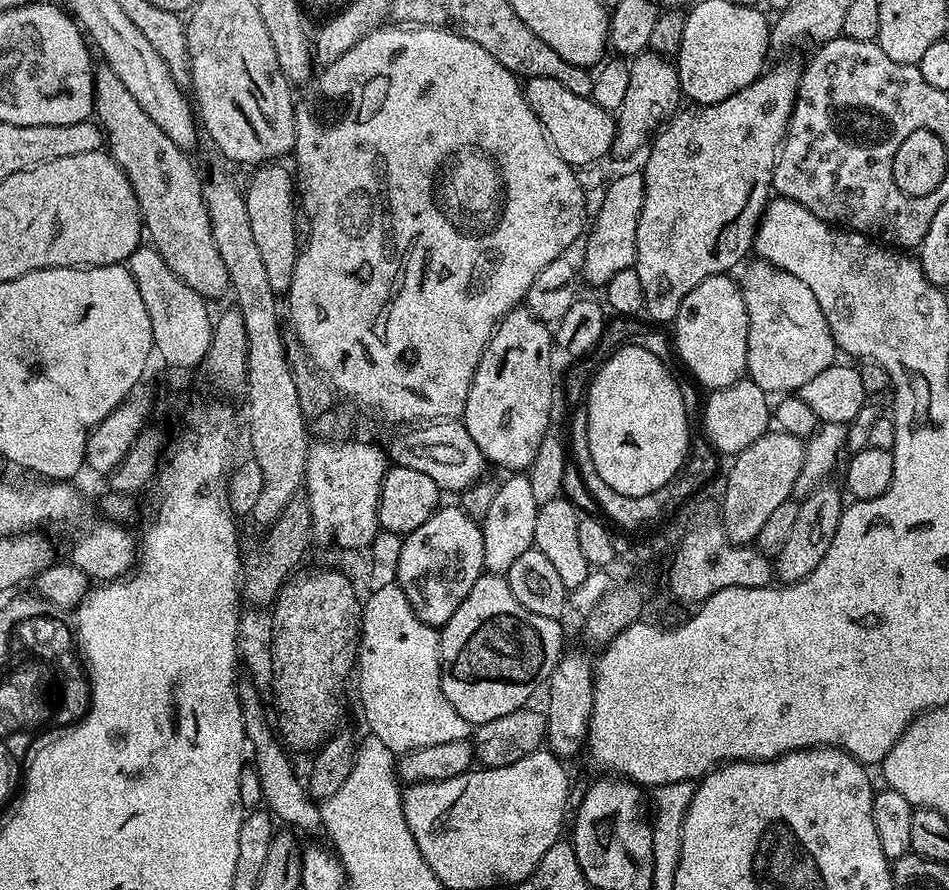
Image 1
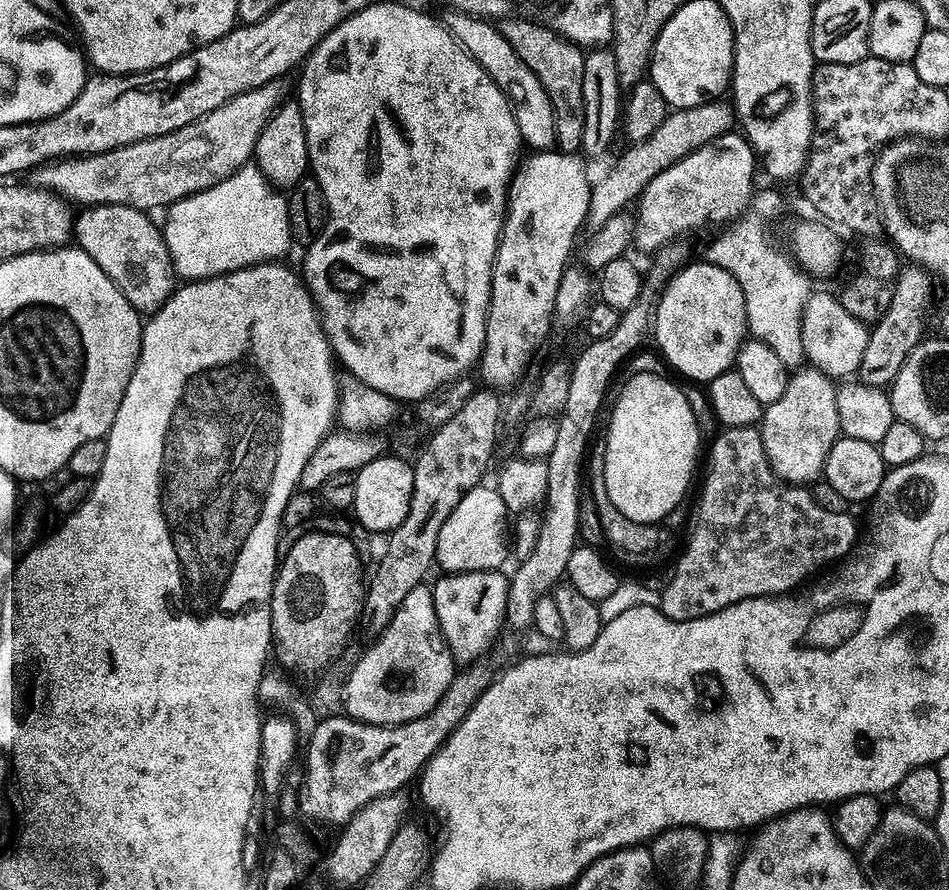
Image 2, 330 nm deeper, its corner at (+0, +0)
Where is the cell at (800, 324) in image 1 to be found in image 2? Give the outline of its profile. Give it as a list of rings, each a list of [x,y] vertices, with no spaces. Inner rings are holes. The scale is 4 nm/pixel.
[[[813,291],[805,306],[801,321],[801,344],[807,361],[833,378],[848,378],[859,373],[862,350],[868,345],[869,329],[854,314],[850,314],[840,304],[835,295],[828,292]]]

